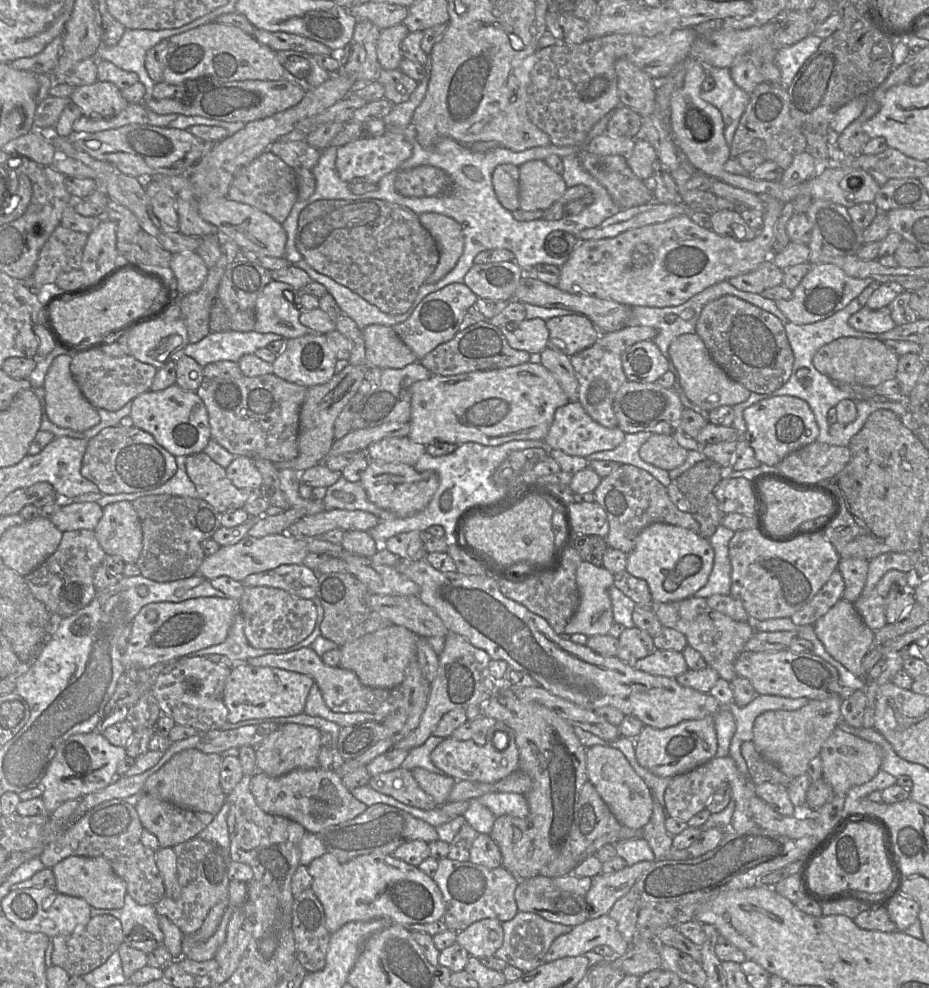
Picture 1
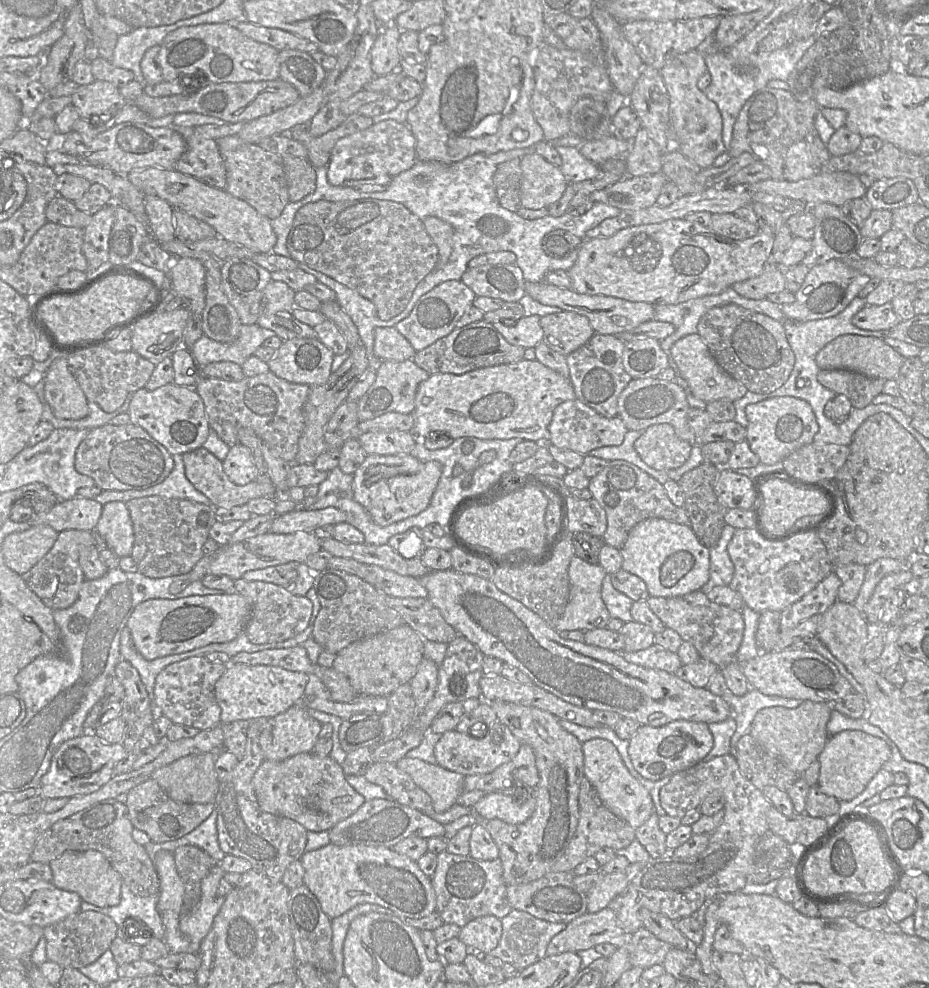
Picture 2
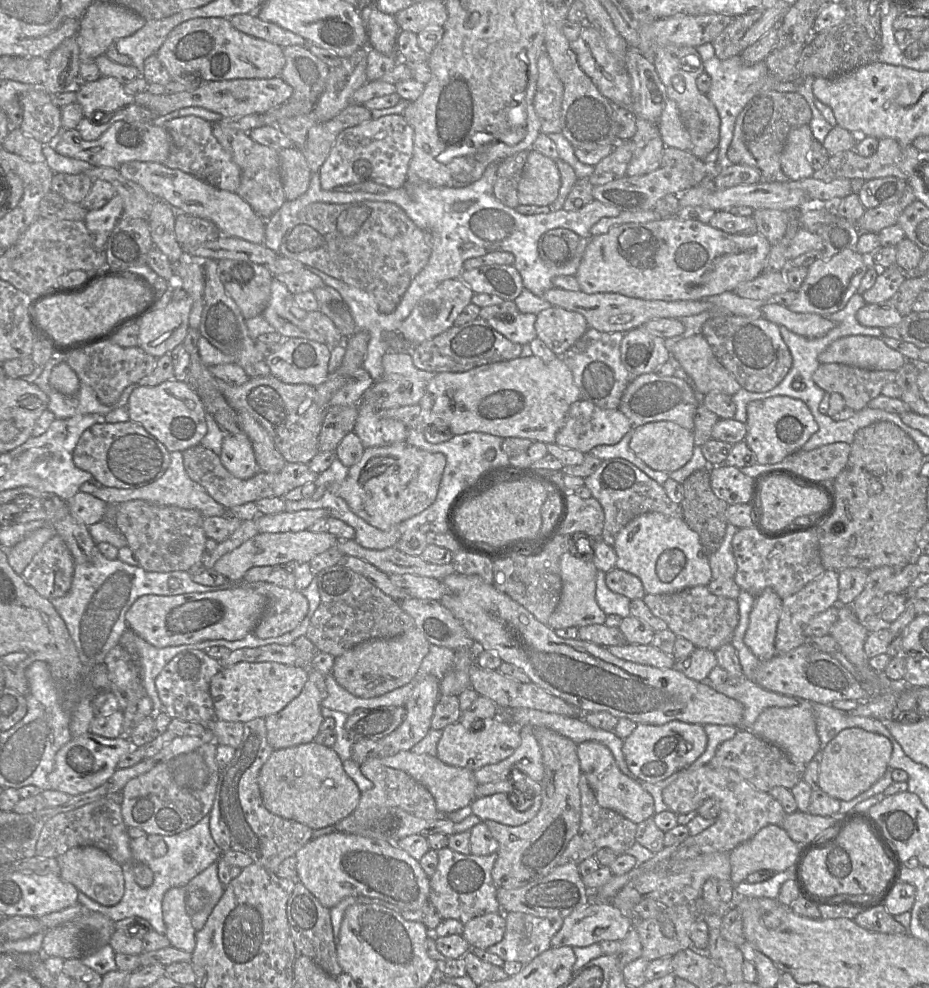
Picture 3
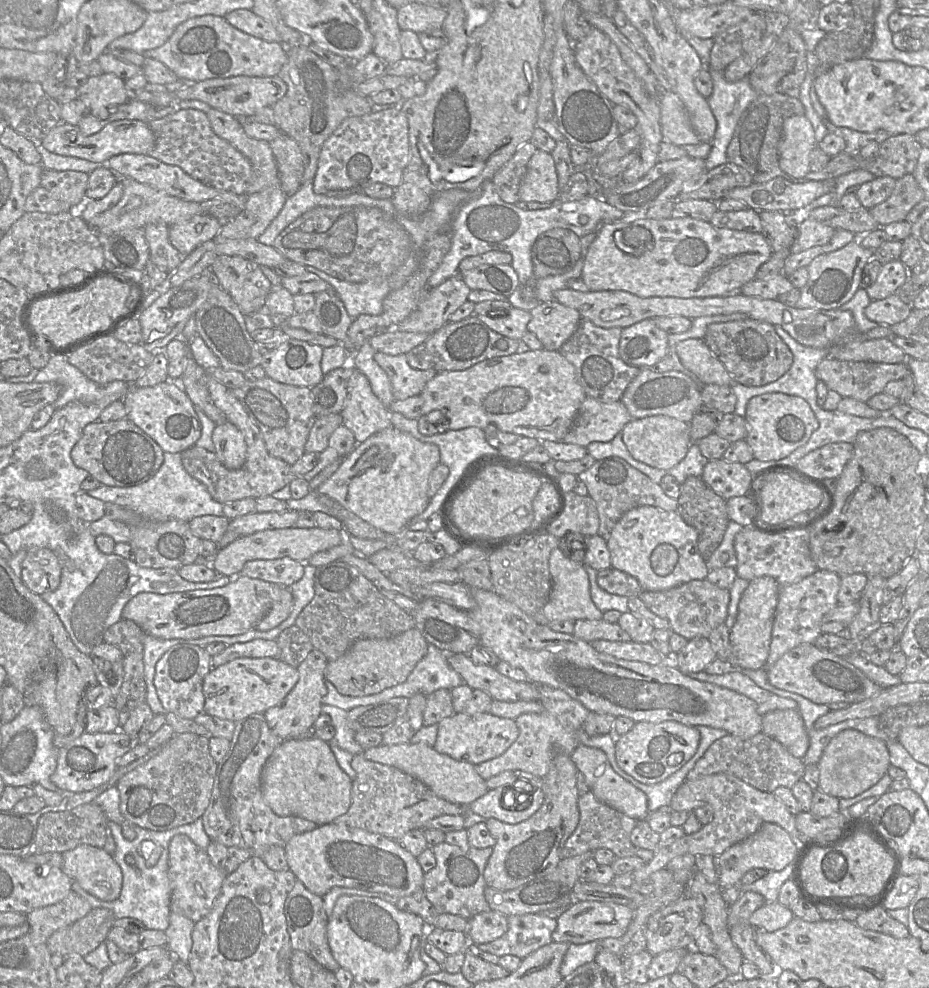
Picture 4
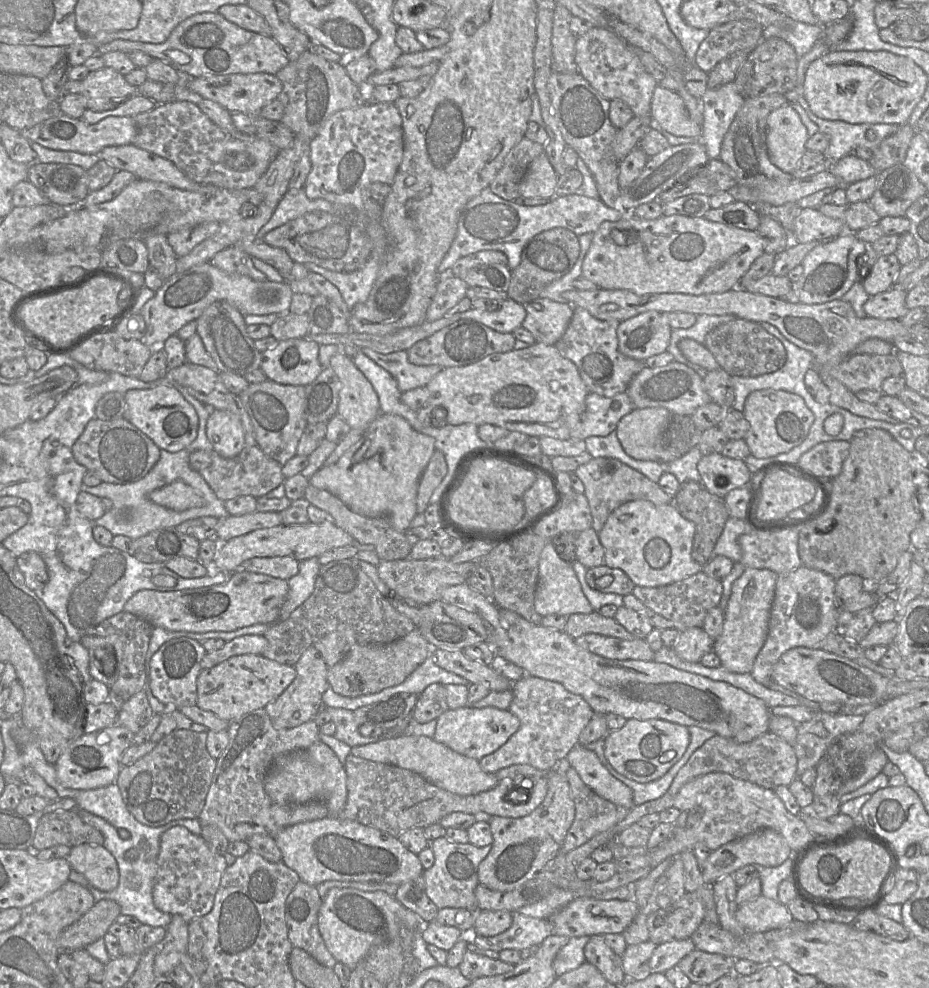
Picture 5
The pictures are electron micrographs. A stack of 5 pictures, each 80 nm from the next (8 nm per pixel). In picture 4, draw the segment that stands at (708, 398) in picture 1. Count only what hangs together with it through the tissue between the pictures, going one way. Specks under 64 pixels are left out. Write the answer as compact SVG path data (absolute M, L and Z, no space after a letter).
M703 339L683 340L676 345L676 352L682 364L696 374L703 384L731 386L735 382Z

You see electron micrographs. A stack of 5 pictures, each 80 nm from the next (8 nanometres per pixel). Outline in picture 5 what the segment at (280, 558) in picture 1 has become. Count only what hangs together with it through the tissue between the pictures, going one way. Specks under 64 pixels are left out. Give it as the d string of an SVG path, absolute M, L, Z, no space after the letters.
M333 522L305 524L281 524L271 528L257 529L221 543L215 554L216 566L222 571L235 572L243 562L257 557L290 556L298 561L319 557L333 548L352 544L354 538Z

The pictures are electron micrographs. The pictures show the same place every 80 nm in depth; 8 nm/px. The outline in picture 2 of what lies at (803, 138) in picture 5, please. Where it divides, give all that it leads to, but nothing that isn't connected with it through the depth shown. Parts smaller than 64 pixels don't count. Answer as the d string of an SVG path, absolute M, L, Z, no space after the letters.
M803 139L792 144L787 150L784 160L784 180L796 182L802 179L811 178L817 173L818 170L811 162L806 140Z

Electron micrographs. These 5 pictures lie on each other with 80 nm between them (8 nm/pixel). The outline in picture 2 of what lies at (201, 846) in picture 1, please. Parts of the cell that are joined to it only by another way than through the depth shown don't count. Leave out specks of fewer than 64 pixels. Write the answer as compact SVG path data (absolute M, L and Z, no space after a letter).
M193 845L180 846L173 855L177 873L185 888L184 902L186 908L190 908L200 897L201 881L217 862L206 851Z

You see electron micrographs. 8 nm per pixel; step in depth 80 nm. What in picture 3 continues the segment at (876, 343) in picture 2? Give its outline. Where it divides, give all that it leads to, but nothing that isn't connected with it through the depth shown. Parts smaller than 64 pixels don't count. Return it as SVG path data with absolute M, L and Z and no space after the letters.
M851 335L837 339L818 356L821 363L841 363L869 370L897 371L906 358L880 337Z

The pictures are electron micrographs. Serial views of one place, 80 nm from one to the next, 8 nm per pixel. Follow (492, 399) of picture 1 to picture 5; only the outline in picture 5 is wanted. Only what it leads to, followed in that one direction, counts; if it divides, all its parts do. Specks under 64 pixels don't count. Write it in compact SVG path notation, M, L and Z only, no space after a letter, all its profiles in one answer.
M538 342L524 349L490 354L472 364L443 368L426 387L429 399L425 405L443 406L447 410L447 422L450 425L493 424L528 436L547 436L561 440L570 438L570 433L585 412L585 399L589 394L576 365L563 357L555 345Z

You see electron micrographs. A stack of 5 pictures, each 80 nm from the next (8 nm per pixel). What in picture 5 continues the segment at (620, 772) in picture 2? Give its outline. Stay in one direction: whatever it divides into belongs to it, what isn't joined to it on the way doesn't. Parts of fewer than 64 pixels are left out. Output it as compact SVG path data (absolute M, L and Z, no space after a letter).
M577 744L567 754L565 765L574 768L598 796L627 809L635 806L632 790L609 773L595 752Z

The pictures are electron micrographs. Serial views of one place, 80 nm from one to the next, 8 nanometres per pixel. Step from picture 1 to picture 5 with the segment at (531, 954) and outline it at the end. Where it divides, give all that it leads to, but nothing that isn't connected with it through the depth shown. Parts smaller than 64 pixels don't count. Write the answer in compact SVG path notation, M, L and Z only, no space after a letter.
M513 913L512 924L506 931L492 937L471 933L468 938L469 941L485 950L500 952L505 949L514 949L528 953L537 948L551 934L553 934L551 920Z

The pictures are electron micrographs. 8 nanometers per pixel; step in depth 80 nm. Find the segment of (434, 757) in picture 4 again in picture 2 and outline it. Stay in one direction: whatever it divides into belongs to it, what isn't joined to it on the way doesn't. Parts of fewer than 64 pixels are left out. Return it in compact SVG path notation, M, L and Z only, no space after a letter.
M403 757L395 765L407 773L414 783L431 797L436 813L445 812L457 804L459 796L464 792L465 776L438 764Z

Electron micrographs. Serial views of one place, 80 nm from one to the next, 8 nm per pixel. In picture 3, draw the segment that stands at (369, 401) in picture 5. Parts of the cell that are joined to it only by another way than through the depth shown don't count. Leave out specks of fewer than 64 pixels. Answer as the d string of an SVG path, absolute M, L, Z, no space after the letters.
M358 405L353 432L359 437L364 448L370 448L405 442L408 429L399 420L378 416L370 406Z

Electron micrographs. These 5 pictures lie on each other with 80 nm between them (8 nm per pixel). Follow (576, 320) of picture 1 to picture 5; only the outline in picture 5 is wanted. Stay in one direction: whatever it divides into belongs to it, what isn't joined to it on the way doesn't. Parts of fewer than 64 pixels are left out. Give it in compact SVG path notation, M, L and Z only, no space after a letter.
M538 297L524 305L526 317L522 327L530 331L536 342L555 345L565 333L574 307L548 298Z

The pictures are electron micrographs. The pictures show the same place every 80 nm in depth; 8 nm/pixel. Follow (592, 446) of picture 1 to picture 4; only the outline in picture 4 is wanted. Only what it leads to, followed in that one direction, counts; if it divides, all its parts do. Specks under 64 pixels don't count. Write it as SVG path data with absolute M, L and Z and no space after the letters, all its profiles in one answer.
M586 396L562 441L584 448L591 442L609 442L631 419L621 400L605 403Z

